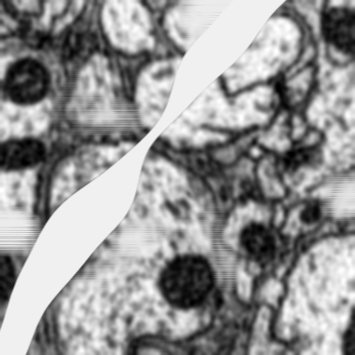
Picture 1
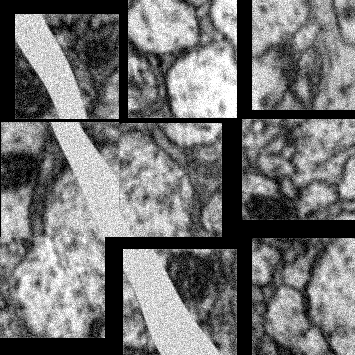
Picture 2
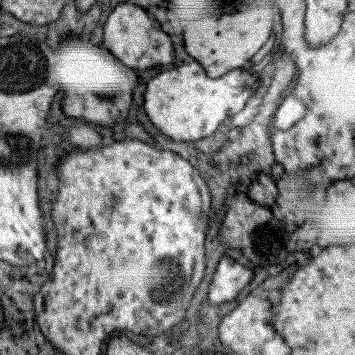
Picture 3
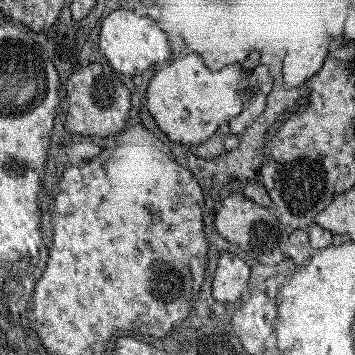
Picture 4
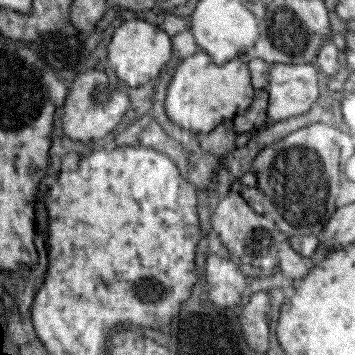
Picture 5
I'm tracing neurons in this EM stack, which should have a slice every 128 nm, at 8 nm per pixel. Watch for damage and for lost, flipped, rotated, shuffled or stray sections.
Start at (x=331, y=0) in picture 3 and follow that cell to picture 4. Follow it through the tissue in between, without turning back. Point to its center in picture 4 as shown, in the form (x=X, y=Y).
(x=307, y=43)

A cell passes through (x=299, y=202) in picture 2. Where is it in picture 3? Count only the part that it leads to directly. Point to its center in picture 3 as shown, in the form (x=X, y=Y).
(x=304, y=239)

